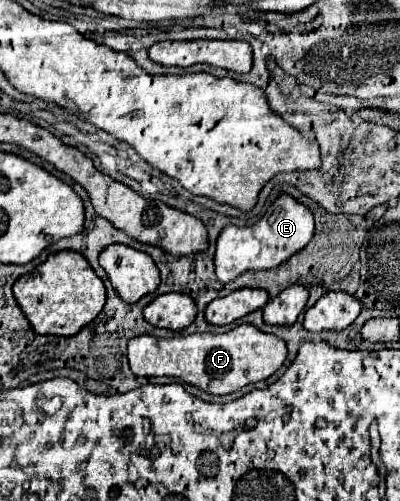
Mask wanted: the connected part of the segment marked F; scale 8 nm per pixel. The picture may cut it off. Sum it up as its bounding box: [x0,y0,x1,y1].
[128,324,286,394]

